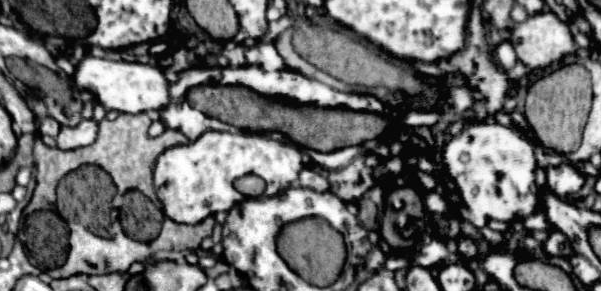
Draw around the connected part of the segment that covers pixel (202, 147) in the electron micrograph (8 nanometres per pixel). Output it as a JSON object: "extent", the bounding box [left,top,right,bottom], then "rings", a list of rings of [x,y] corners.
{"extent":[154,132,302,224],"rings":[[[204,132],[196,142],[168,148],[158,156],[154,186],[170,220],[198,224],[216,212],[228,212],[242,200],[242,194],[234,188],[236,178],[256,174],[266,182],[266,196],[274,196],[274,192],[294,184],[302,168],[302,150],[294,144],[272,140],[268,134]]]}

